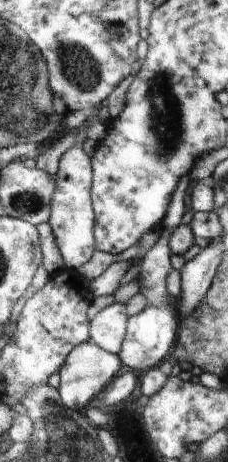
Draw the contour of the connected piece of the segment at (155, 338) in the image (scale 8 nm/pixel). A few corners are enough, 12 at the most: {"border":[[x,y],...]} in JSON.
{"border":[[163,231],[139,269],[146,307],[127,321],[118,354],[125,370],[143,373],[178,337],[167,299],[171,271]]}

